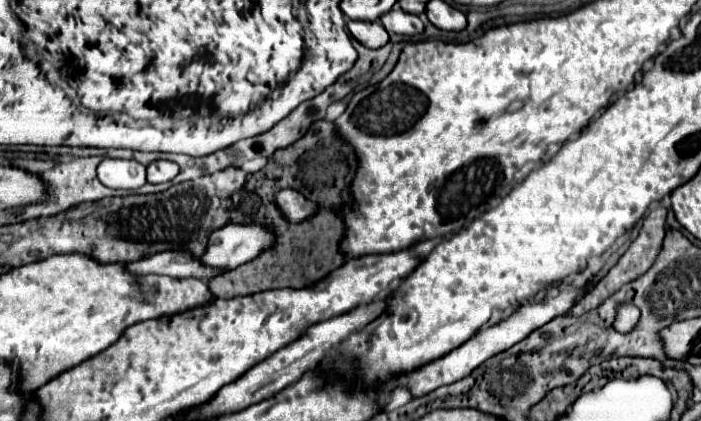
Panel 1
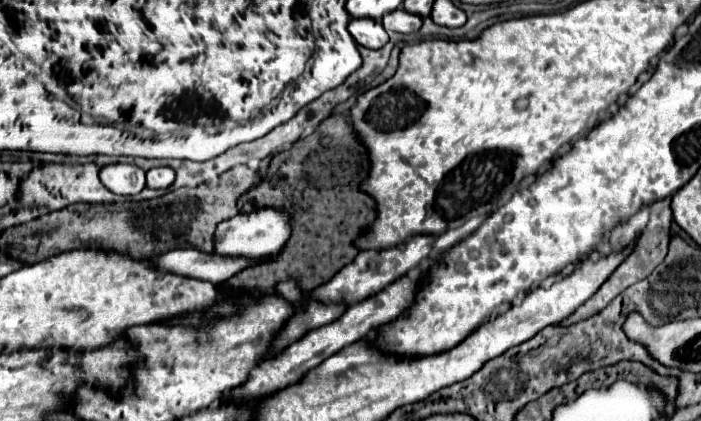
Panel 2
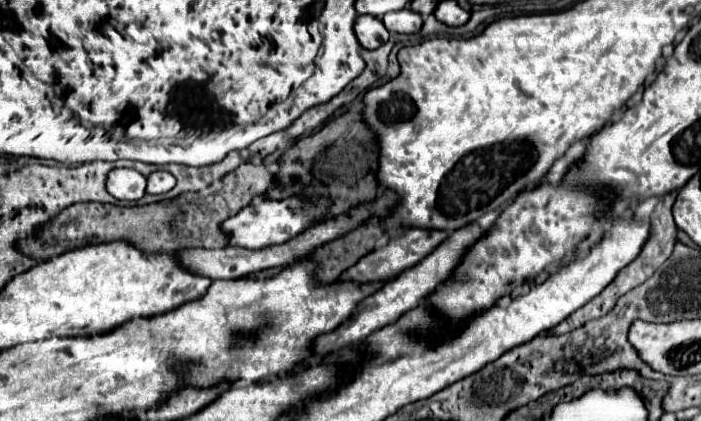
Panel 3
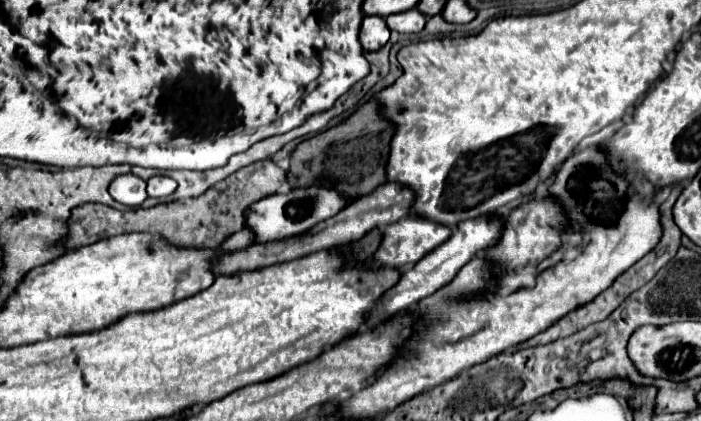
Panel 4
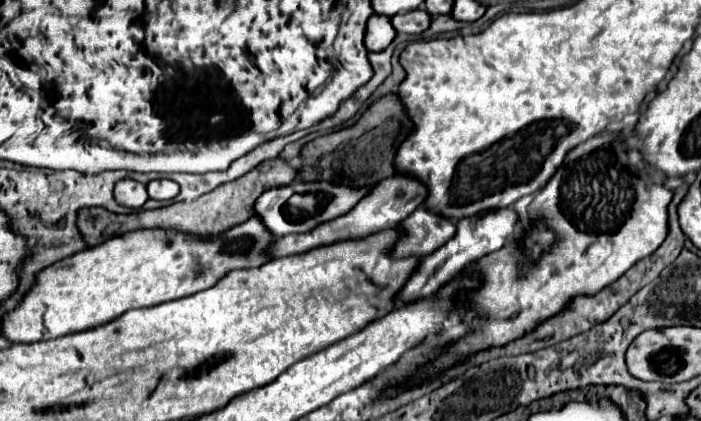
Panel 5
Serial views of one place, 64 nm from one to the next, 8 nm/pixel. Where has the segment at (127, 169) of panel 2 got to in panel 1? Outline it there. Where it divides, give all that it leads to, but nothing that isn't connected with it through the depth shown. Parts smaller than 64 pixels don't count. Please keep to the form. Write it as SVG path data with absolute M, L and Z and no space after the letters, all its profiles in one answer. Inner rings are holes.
M108 160L98 166L98 178L114 190L136 190L146 184L146 168L136 160Z

